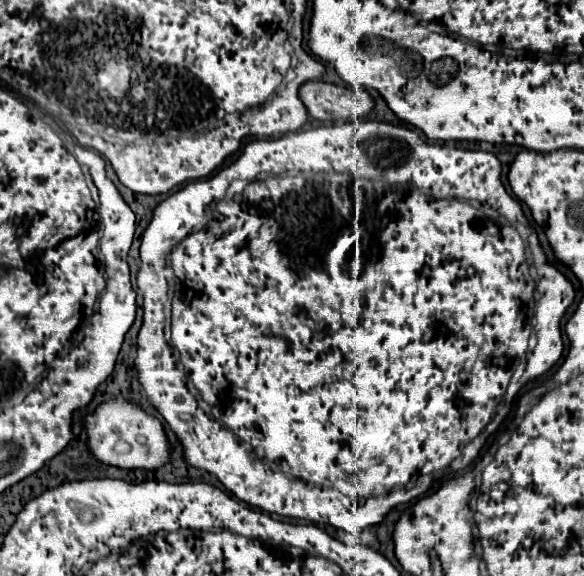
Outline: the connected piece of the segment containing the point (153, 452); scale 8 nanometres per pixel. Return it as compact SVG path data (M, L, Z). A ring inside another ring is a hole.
M110 399L100 405L86 417L86 433L92 455L106 465L116 465L122 469L158 469L170 457L170 445L162 423L128 401Z

